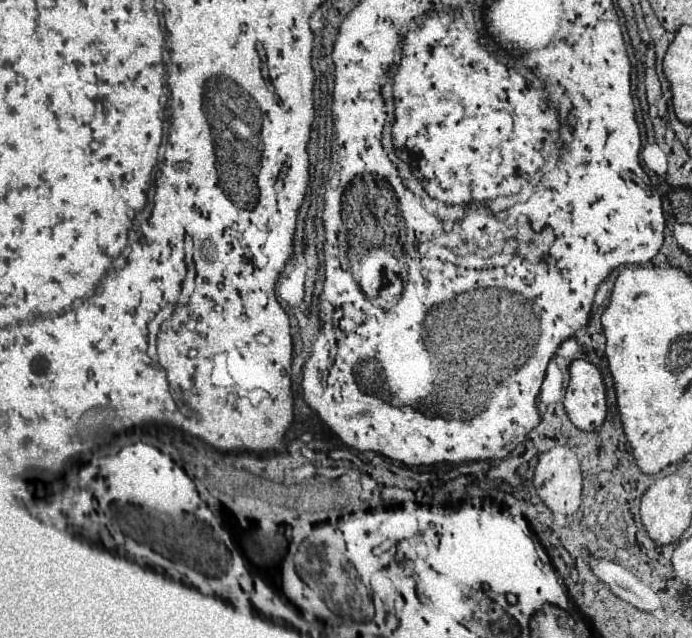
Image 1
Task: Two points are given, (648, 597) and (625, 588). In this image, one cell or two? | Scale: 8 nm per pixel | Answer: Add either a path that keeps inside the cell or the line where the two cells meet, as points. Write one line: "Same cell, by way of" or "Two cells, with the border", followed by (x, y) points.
Same cell, by way of (636, 589)

